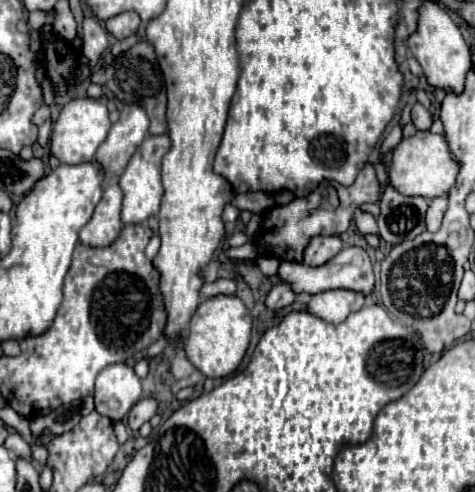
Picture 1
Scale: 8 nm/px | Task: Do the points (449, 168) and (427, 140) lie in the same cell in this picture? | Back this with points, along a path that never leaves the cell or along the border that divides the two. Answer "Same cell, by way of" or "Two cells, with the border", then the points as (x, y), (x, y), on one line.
Same cell, by way of (437, 155)

